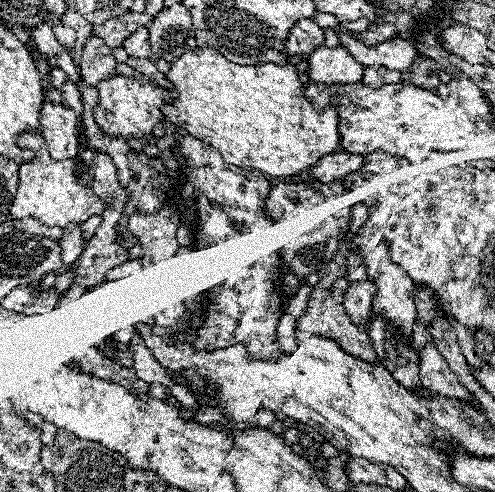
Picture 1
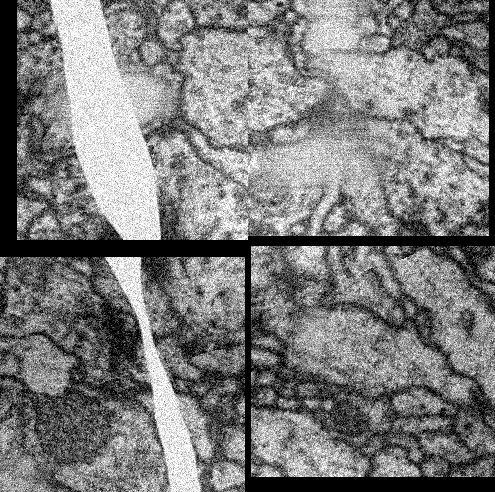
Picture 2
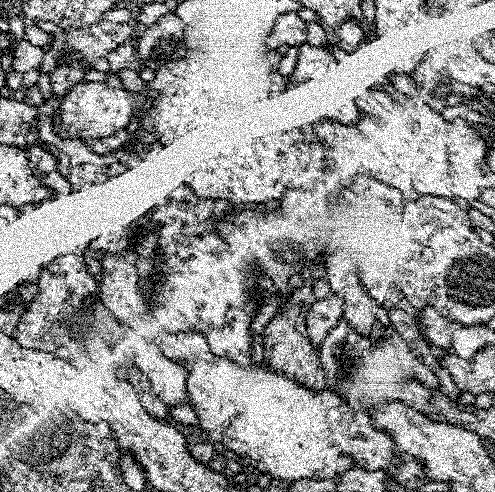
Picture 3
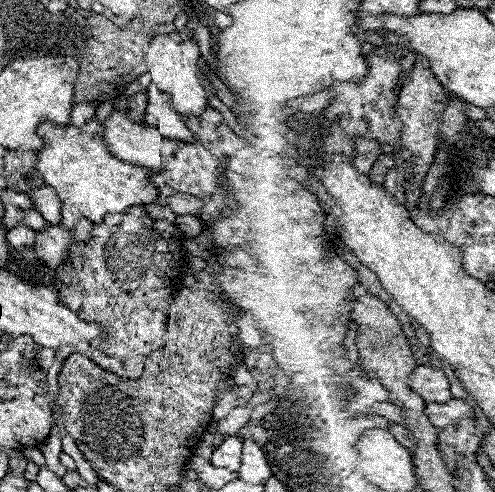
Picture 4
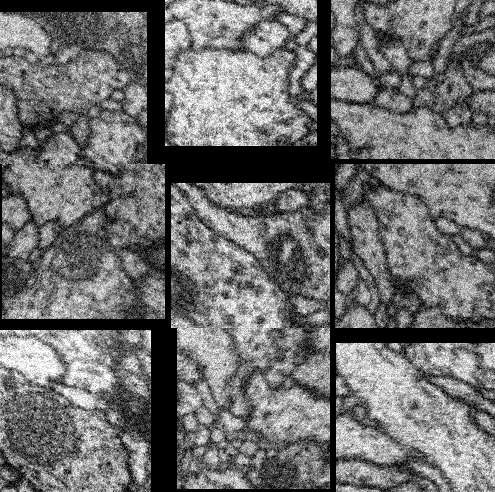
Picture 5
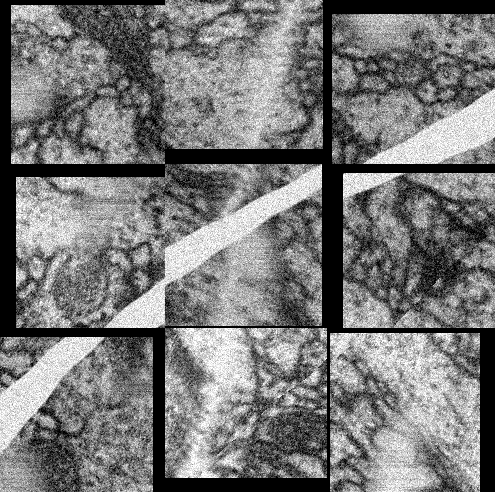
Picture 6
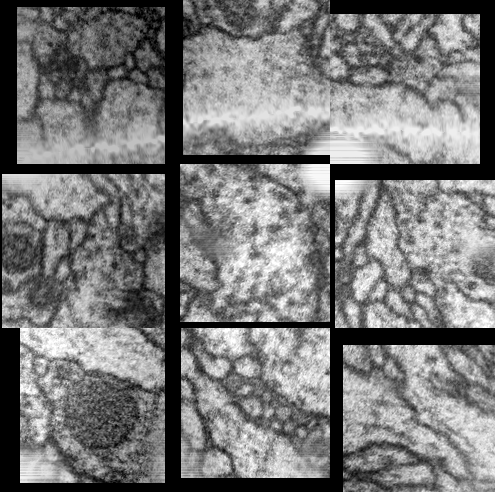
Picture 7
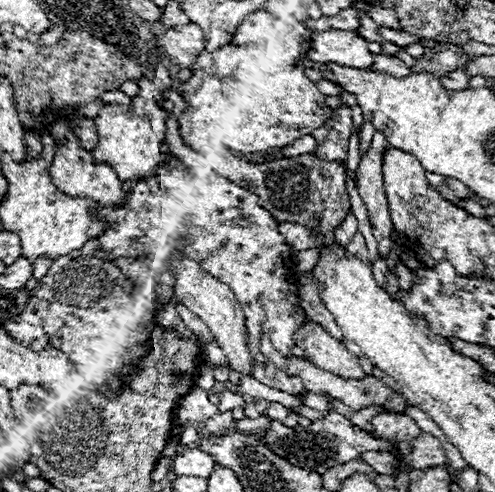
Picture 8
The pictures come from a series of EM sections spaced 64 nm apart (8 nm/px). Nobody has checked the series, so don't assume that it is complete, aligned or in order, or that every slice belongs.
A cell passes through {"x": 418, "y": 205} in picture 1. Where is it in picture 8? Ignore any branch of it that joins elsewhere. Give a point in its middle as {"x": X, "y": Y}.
{"x": 435, "y": 228}

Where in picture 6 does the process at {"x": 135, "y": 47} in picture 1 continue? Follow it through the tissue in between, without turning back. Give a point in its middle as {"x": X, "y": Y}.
{"x": 138, "y": 97}

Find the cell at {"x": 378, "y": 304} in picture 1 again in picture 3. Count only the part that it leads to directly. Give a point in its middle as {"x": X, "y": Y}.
{"x": 342, "y": 267}

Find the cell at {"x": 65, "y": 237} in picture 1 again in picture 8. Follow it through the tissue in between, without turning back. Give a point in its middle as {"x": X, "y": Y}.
{"x": 16, "y": 276}

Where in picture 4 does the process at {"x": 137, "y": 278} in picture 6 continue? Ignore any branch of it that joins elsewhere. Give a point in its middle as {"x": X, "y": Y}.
{"x": 189, "y": 226}

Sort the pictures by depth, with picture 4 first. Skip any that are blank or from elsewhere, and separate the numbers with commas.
4, 6, 8, 5, 2, 7, 3, 1

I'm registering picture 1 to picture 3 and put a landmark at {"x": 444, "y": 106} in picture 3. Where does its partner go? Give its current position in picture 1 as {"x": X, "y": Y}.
{"x": 439, "y": 83}

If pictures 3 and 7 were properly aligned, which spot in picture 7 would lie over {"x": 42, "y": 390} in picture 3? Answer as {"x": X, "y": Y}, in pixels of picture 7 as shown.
{"x": 109, "y": 357}

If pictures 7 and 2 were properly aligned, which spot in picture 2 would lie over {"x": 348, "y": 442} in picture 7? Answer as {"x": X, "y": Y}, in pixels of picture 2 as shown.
{"x": 383, "y": 385}

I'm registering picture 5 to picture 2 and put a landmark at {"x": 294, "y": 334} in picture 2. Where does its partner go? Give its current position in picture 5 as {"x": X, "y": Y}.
{"x": 253, "y": 399}

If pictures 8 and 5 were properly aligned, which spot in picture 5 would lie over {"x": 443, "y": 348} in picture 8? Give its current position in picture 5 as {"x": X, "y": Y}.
{"x": 440, "y": 390}

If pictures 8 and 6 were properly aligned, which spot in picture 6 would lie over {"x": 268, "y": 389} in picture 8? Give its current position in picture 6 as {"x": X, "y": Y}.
{"x": 260, "y": 403}

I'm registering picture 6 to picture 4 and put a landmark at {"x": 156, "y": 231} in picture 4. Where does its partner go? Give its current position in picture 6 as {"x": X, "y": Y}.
{"x": 105, "y": 259}

